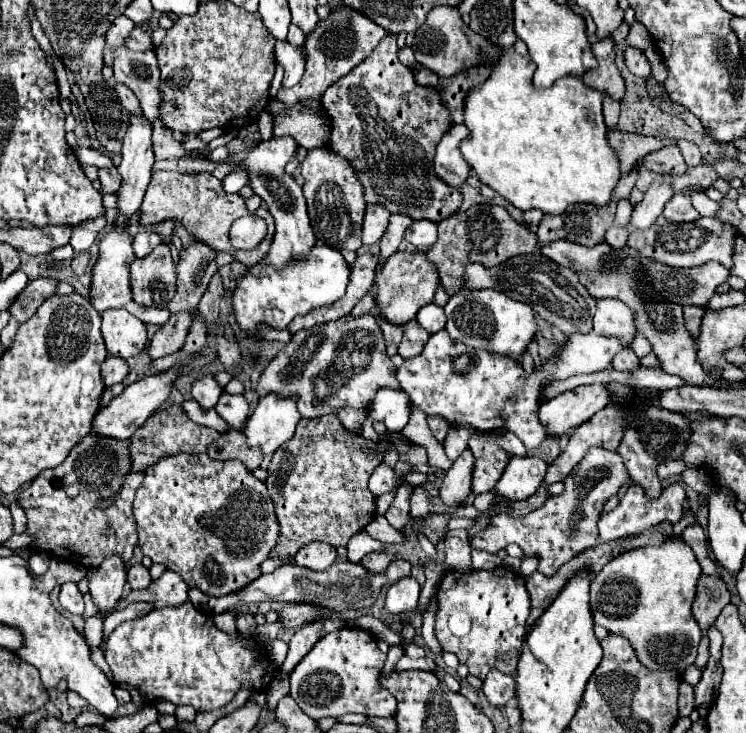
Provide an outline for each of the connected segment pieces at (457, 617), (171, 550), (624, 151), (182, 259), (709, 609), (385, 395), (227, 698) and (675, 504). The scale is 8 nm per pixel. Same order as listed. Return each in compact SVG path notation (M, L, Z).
M502 565L494 571L446 571L436 597L436 639L444 651L454 653L458 661L480 679L484 679L490 669L510 675L516 671L526 639L526 619L530 615L530 597L522 575Z
M180 453L148 467L144 471L144 481L136 491L132 511L142 553L154 563L162 563L166 569L176 571L188 587L198 587L208 597L230 595L258 579L258 575L262 575L260 565L270 557L280 535L274 503L266 485L246 471L242 461L214 461L206 453Z
M610 131L608 133L608 143L614 147L614 153L618 155L622 175L628 175L638 161L648 155L650 151L662 149L666 145L676 145L674 139L656 139L656 137L642 137L642 135L632 135L632 133L620 133L620 131Z
M192 241L188 243L176 263L176 295L170 301L168 311L178 313L178 311L198 311L198 301L204 295L212 275L218 271L216 265L216 251L206 245Z
M700 575L698 589L692 605L692 615L698 621L702 633L708 633L708 627L714 625L716 617L722 613L722 609L730 603L730 593L724 585L724 581L716 575Z
M384 387L372 399L368 415L374 421L382 421L388 431L402 431L410 419L410 397L400 389Z
M186 601L180 607L152 609L144 617L120 623L106 639L104 657L112 669L114 683L118 687L124 687L132 695L134 703L146 705L158 699L166 699L174 705L192 705L198 711L212 711L228 705L240 687L262 689L274 679L274 663L268 657L256 659L252 653L252 643L256 643L254 637L240 635L240 641L236 641L224 631L216 629L212 623L212 615L194 609L192 603Z
M630 485L626 495L620 499L618 507L610 513L602 513L600 521L598 521L598 531L600 531L600 541L616 541L616 539L624 539L630 535L640 535L642 531L658 525L660 521L670 521L670 523L678 523L682 517L682 503L684 503L686 495L682 485L670 485L668 489L662 491L660 499L648 499L644 489L638 485Z

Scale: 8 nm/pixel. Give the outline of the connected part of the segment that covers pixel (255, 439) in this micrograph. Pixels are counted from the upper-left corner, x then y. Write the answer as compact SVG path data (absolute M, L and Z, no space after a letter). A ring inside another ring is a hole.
M268 393L262 397L244 429L248 445L260 447L264 455L272 455L286 443L302 419L296 401L296 395L280 397L278 393Z

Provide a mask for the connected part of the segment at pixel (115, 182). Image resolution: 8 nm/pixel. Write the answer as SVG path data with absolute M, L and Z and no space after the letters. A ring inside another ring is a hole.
M98 169L98 179L102 185L102 194L114 193L120 187L120 175L116 169Z

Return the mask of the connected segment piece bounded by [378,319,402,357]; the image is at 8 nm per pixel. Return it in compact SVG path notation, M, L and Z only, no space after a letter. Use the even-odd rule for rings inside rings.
M378 319L380 323L380 329L384 333L384 339L386 339L386 351L388 355L396 355L396 349L398 349L398 343L402 339L402 327L394 327L394 323L386 323L386 319Z

